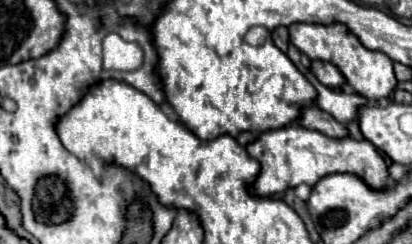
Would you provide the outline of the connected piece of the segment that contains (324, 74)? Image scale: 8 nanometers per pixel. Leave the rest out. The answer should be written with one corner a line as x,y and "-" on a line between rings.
314,60
312,62
312,72
328,88
342,88
346,84
346,78
342,76
342,72
338,72
338,68
334,68
334,64
330,64
330,62

